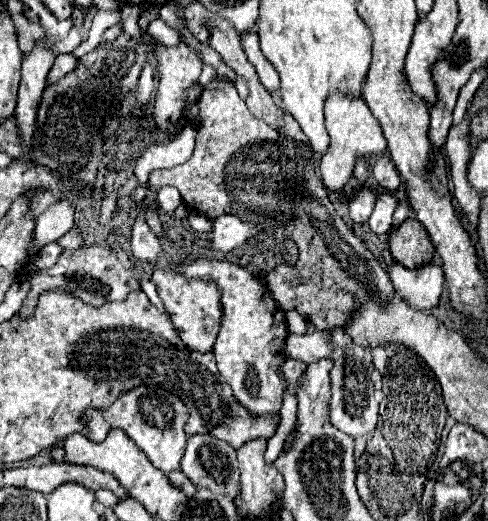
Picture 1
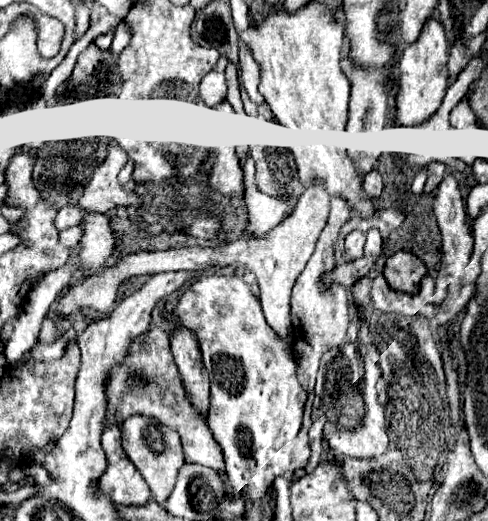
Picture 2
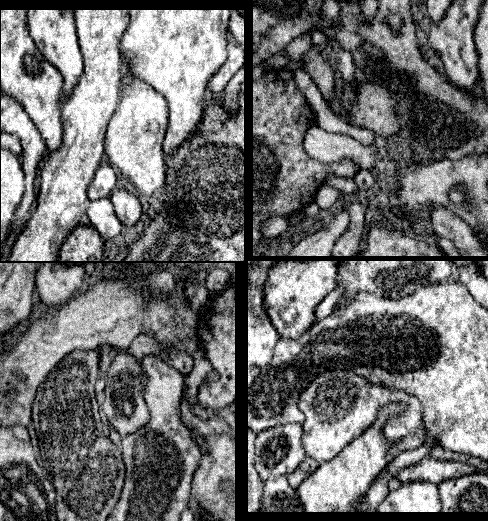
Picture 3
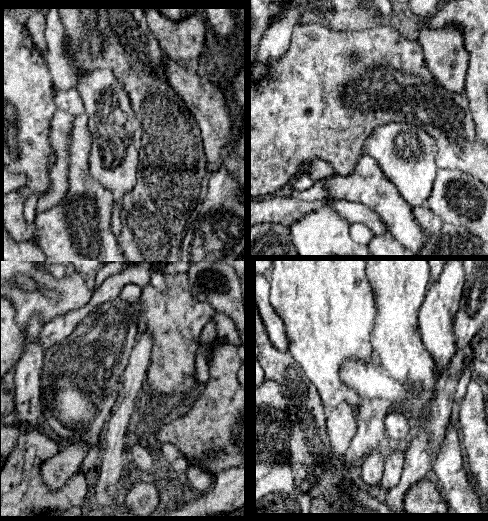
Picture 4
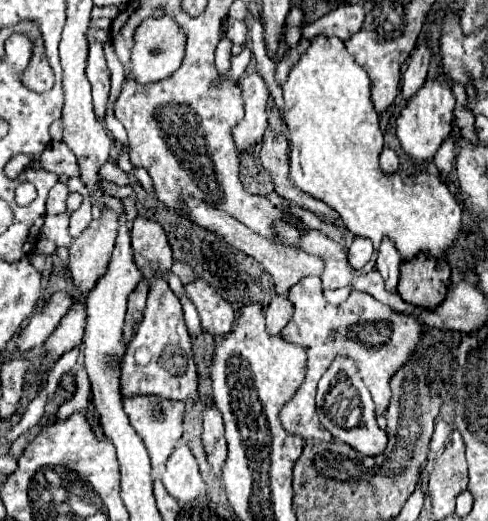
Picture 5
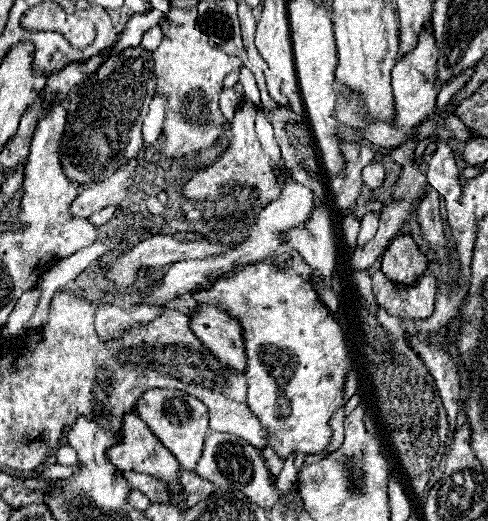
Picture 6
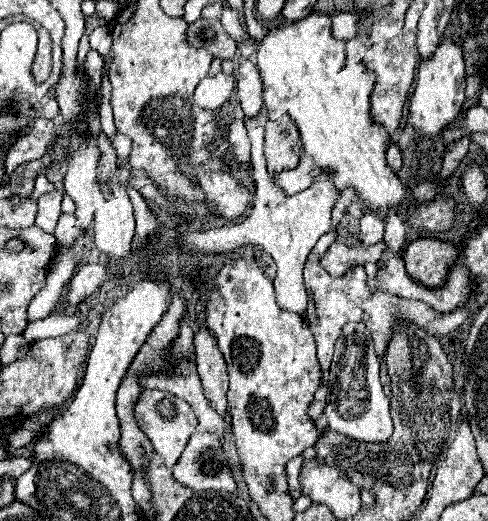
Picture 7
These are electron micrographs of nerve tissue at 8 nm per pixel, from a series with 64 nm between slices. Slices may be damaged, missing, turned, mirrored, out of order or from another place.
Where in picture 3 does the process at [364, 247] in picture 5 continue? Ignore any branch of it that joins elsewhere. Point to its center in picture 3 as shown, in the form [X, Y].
[126, 207]

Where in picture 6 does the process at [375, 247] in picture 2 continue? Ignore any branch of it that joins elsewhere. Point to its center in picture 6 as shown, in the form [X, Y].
[369, 224]

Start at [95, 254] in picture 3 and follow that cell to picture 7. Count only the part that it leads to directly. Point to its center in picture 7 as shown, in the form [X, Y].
[429, 261]

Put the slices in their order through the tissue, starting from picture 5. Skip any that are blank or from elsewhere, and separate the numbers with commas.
5, 7, 2, 6, 4, 1, 3

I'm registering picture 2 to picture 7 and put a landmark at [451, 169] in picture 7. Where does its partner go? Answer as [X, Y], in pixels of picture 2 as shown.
[427, 194]

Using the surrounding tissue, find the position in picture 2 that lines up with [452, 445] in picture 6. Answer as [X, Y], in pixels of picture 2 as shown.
[455, 446]

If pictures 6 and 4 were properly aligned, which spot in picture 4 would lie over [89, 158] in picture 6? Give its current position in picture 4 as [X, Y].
[71, 412]

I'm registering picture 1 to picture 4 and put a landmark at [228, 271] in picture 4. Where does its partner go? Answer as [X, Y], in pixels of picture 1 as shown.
[228, 16]

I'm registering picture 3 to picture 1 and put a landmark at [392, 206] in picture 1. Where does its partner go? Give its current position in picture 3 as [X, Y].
[96, 216]

